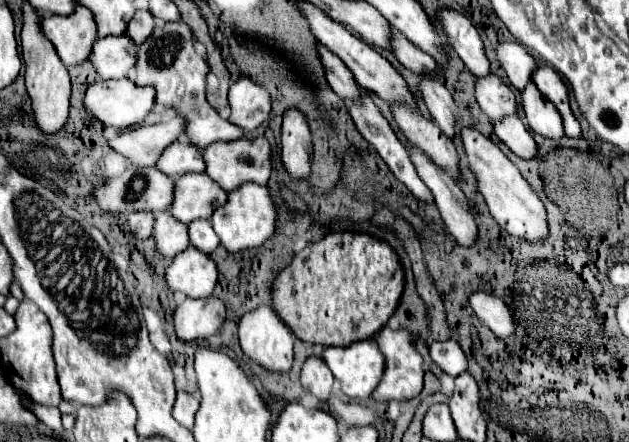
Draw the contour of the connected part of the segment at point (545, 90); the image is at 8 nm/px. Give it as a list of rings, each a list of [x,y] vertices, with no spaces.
[[[542,63],[534,69],[532,73],[532,81],[538,87],[538,91],[550,101],[550,95],[562,95],[562,99],[568,101],[568,89],[562,81],[562,77],[548,65],[542,67]]]

